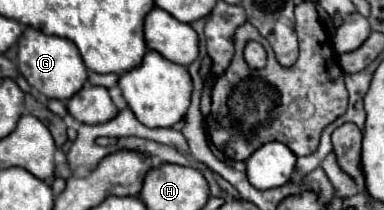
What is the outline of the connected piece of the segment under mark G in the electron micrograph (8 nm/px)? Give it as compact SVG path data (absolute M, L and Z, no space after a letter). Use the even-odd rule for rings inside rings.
M25 28L25 32L19 38L19 54L17 54L19 70L25 76L25 80L37 88L47 98L55 100L69 100L75 96L83 84L87 82L87 68L81 60L81 54L77 46L61 36L47 36L35 28Z

